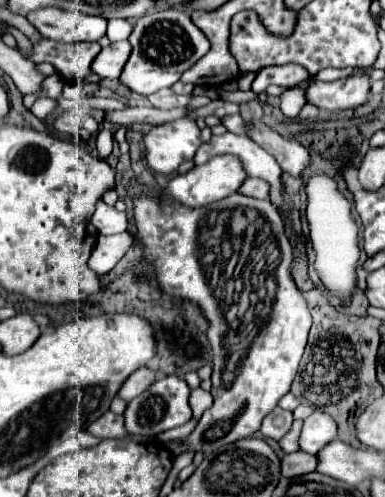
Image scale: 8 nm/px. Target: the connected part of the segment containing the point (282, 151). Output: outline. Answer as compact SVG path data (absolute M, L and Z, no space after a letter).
M246 123L250 137L262 145L266 151L270 151L270 155L278 161L278 165L282 167L284 173L290 173L296 179L302 179L304 169L312 167L312 159L308 149L304 149L298 141L294 139L284 139L282 135L278 135L276 131L272 131L266 125L252 125Z

